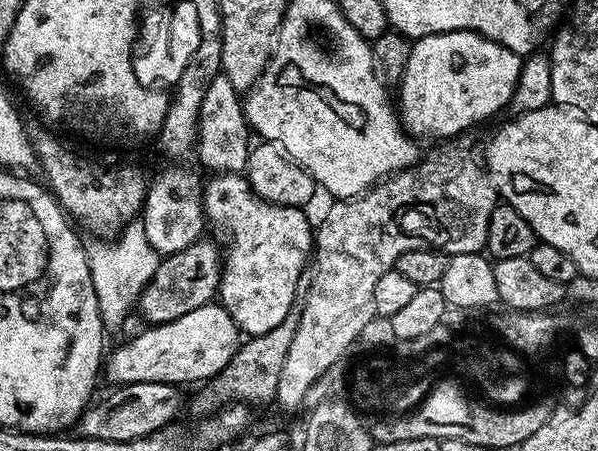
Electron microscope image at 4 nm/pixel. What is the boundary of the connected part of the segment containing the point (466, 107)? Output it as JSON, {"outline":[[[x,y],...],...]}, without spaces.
{"outline":[[[442,32],[432,36],[422,36],[411,45],[408,65],[402,80],[397,84],[397,115],[402,127],[412,137],[455,136],[490,116],[495,116],[510,105],[517,78],[523,69],[523,60],[513,50],[502,48],[497,42],[476,32]]]}

